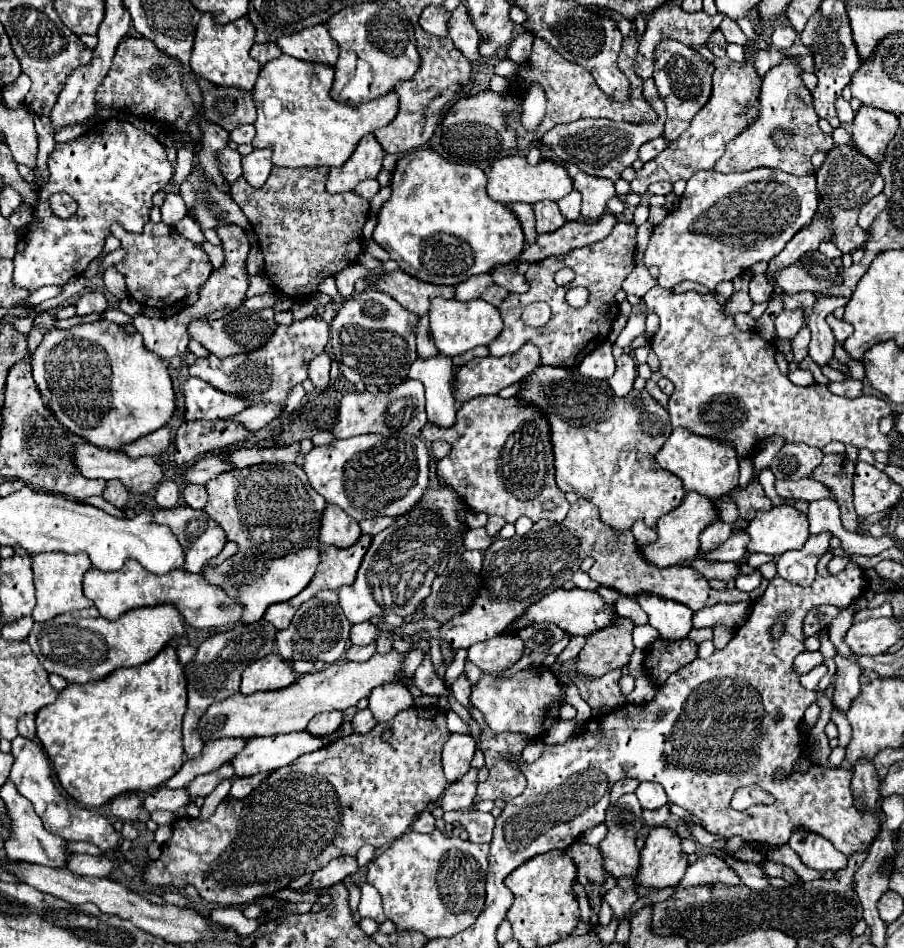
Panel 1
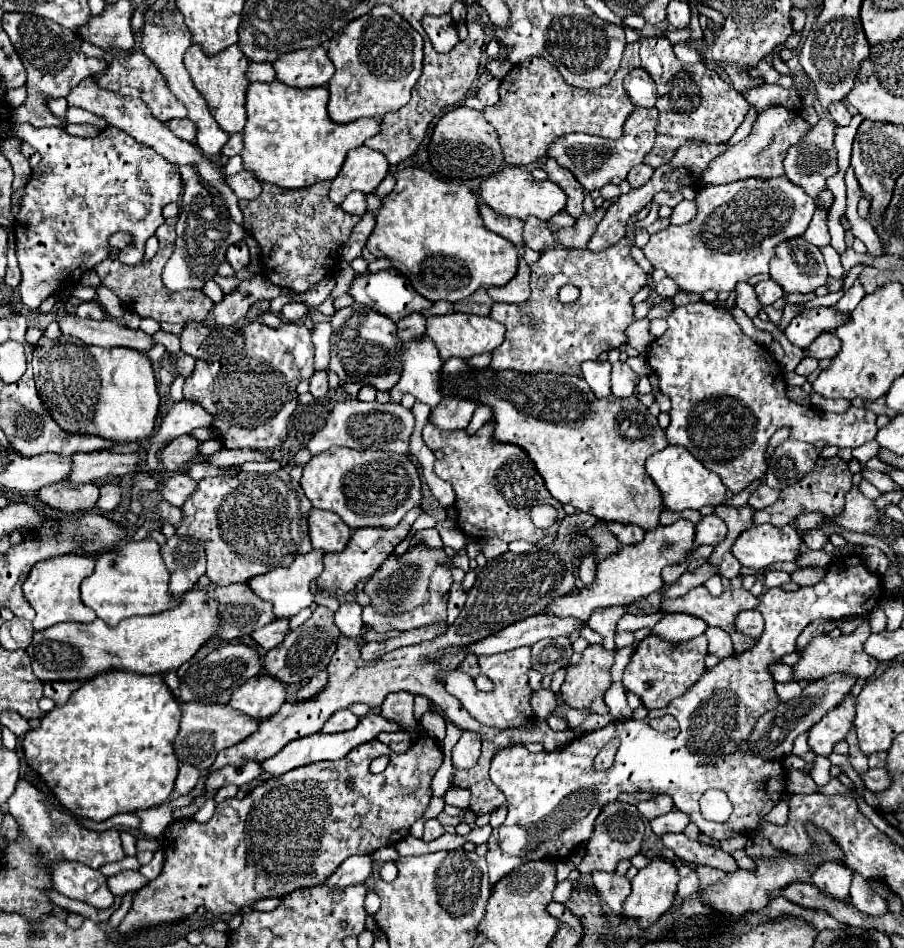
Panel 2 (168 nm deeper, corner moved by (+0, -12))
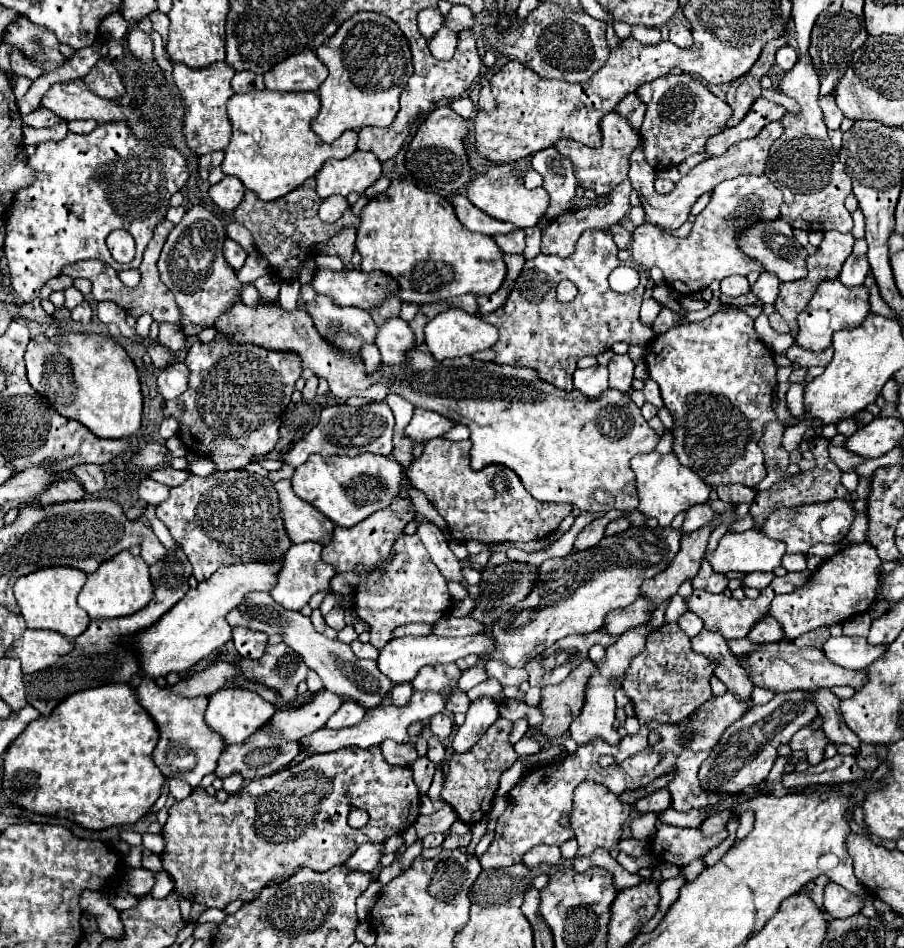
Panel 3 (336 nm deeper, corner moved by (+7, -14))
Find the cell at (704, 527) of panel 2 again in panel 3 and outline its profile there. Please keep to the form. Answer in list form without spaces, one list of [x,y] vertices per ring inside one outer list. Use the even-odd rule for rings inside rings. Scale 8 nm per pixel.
[[[700,504],[700,506],[692,506],[688,512],[686,512],[686,518],[684,518],[684,524],[682,524],[682,532],[690,534],[706,524],[710,524],[714,520],[714,512],[708,504]]]

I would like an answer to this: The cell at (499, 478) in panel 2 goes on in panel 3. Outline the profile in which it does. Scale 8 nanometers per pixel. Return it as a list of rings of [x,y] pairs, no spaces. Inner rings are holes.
[[[432,438],[424,442],[424,454],[408,468],[408,478],[414,488],[424,492],[436,506],[440,516],[448,522],[454,540],[478,540],[482,544],[500,542],[530,542],[548,536],[572,510],[568,504],[538,502],[522,486],[518,474],[502,464],[490,464],[482,470],[470,466],[472,442],[450,442],[446,438]]]

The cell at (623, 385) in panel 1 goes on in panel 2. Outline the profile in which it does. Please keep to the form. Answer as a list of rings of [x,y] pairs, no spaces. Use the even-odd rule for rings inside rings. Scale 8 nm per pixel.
[[[619,360],[613,364],[611,370],[611,390],[615,396],[619,398],[627,398],[631,394],[635,394],[635,386],[637,386],[637,374],[629,368],[627,362]]]

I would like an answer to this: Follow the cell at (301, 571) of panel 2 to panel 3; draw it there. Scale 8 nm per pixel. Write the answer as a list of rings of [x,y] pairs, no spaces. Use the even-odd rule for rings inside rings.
[[[306,542],[306,544],[292,544],[290,550],[286,552],[284,556],[284,562],[282,562],[282,570],[278,574],[278,582],[276,586],[270,590],[270,596],[280,604],[284,606],[286,610],[296,610],[300,612],[310,596],[314,592],[320,592],[320,590],[328,590],[330,588],[330,580],[332,576],[336,574],[332,570],[332,566],[324,564],[322,558],[320,558],[320,552],[322,552],[322,546],[318,542]]]

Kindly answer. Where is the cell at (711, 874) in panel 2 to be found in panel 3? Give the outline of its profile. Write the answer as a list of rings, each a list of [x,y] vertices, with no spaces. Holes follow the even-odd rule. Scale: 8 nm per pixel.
[[[729,834],[727,838],[720,843],[716,848],[713,848],[705,857],[705,865],[706,868],[708,866],[713,866],[716,864],[721,857],[729,850],[729,848],[732,846],[734,840],[736,838],[736,834]]]

